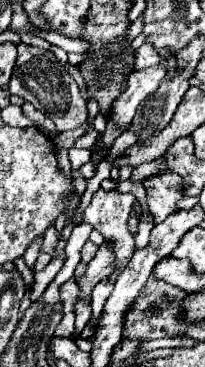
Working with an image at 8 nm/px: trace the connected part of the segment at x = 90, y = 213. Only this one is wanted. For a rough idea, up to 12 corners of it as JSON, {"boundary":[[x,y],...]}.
{"boundary":[[98,188],[84,210],[116,244],[116,270],[134,254],[132,194]]}

